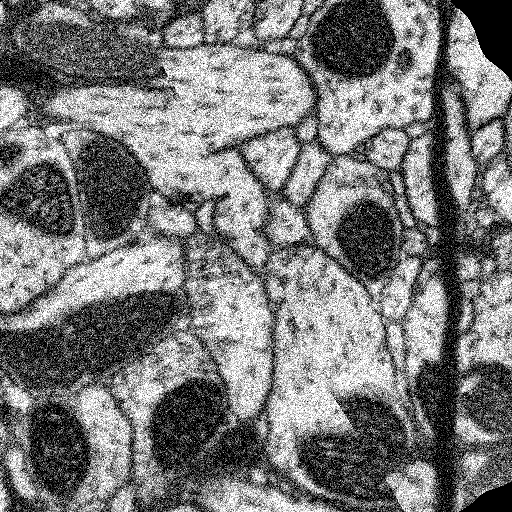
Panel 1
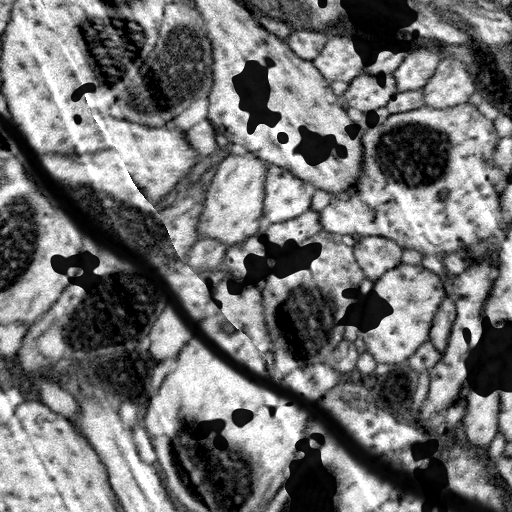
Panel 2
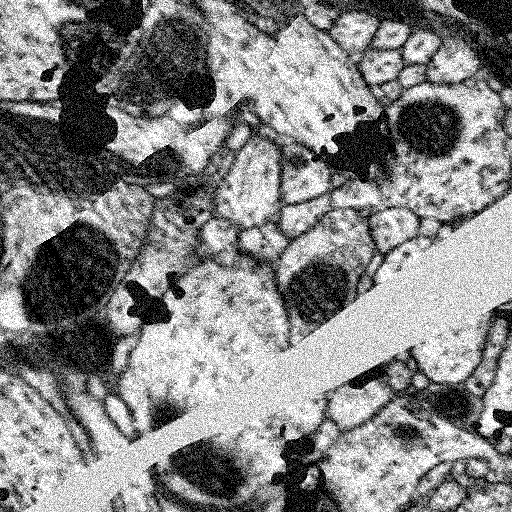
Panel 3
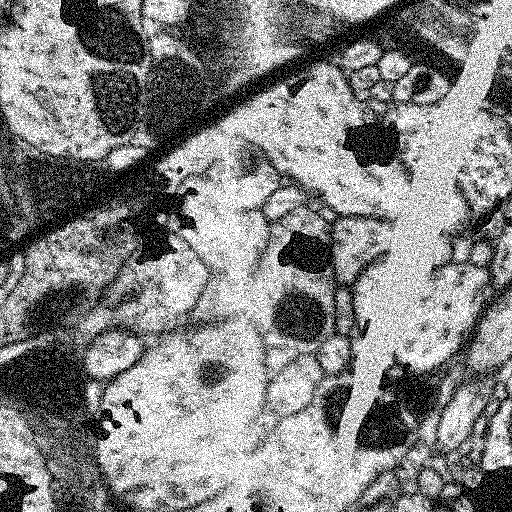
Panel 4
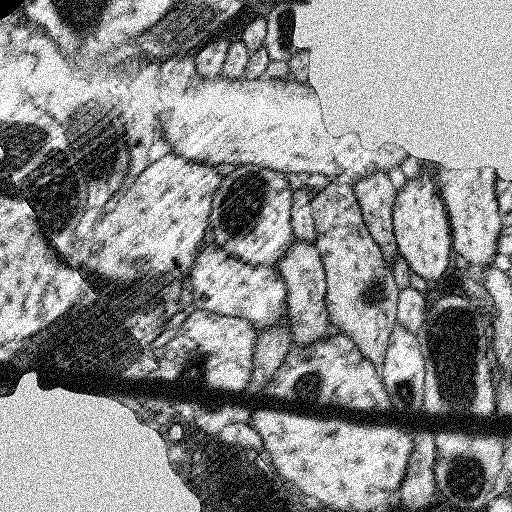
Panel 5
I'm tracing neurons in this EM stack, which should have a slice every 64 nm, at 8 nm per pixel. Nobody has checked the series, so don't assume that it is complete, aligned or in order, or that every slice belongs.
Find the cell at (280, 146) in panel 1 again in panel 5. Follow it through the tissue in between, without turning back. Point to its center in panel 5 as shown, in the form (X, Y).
(253, 206)

